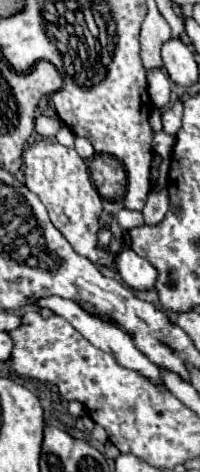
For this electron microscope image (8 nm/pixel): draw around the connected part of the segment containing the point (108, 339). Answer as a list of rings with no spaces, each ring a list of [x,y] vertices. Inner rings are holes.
[[[52,296],[52,298],[40,298],[40,302],[34,302],[34,306],[36,306],[36,308],[48,308],[48,310],[52,310],[54,314],[62,316],[64,320],[68,320],[92,346],[96,346],[96,348],[100,348],[100,350],[112,354],[114,360],[116,360],[120,366],[124,366],[124,368],[128,368],[128,370],[136,370],[140,376],[148,378],[148,380],[150,380],[152,384],[156,384],[156,386],[162,386],[162,384],[164,384],[164,382],[160,382],[160,372],[158,372],[158,368],[156,368],[144,354],[140,354],[140,350],[136,350],[132,338],[130,338],[126,332],[122,332],[120,328],[116,328],[114,324],[106,324],[106,322],[102,322],[98,316],[86,314],[76,302],[66,300],[66,298],[56,298],[56,296]]]

